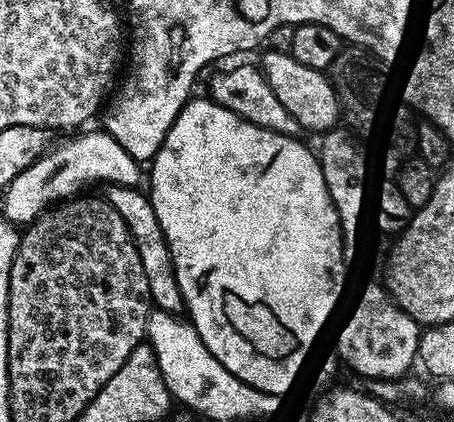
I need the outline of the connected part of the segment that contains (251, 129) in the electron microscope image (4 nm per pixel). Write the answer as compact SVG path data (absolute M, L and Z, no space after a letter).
M193 96L176 116L176 120L168 128L164 141L160 144L156 156L150 162L152 168L152 189L150 196L154 215L162 227L162 235L168 244L172 256L172 271L176 275L176 283L180 294L184 297L184 309L187 320L198 331L202 343L226 367L226 371L242 379L247 385L261 389L263 393L283 394L283 389L292 385L292 380L304 369L312 348L320 341L328 320L332 317L332 308L336 305L336 297L332 294L332 266L330 254L334 249L334 210L328 198L328 188L322 179L320 164L316 162L313 150L295 136L263 129L222 107L207 96Z

